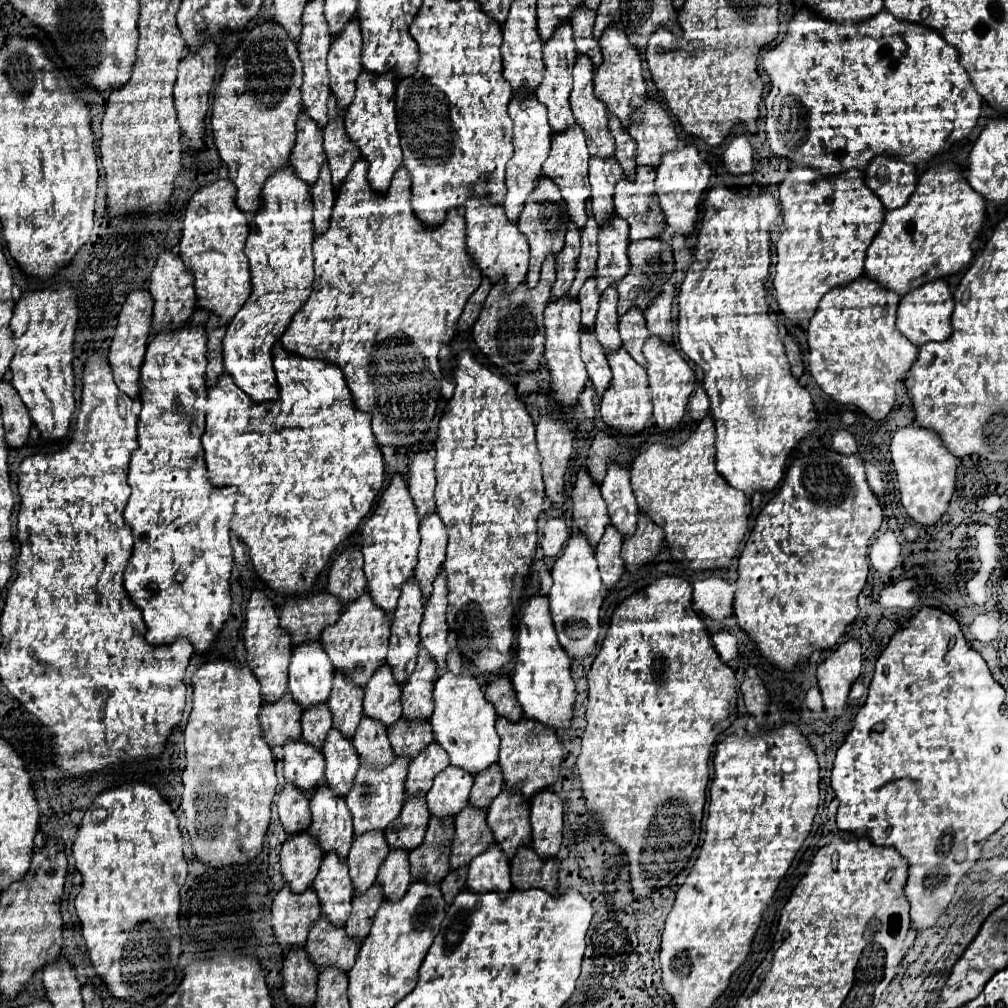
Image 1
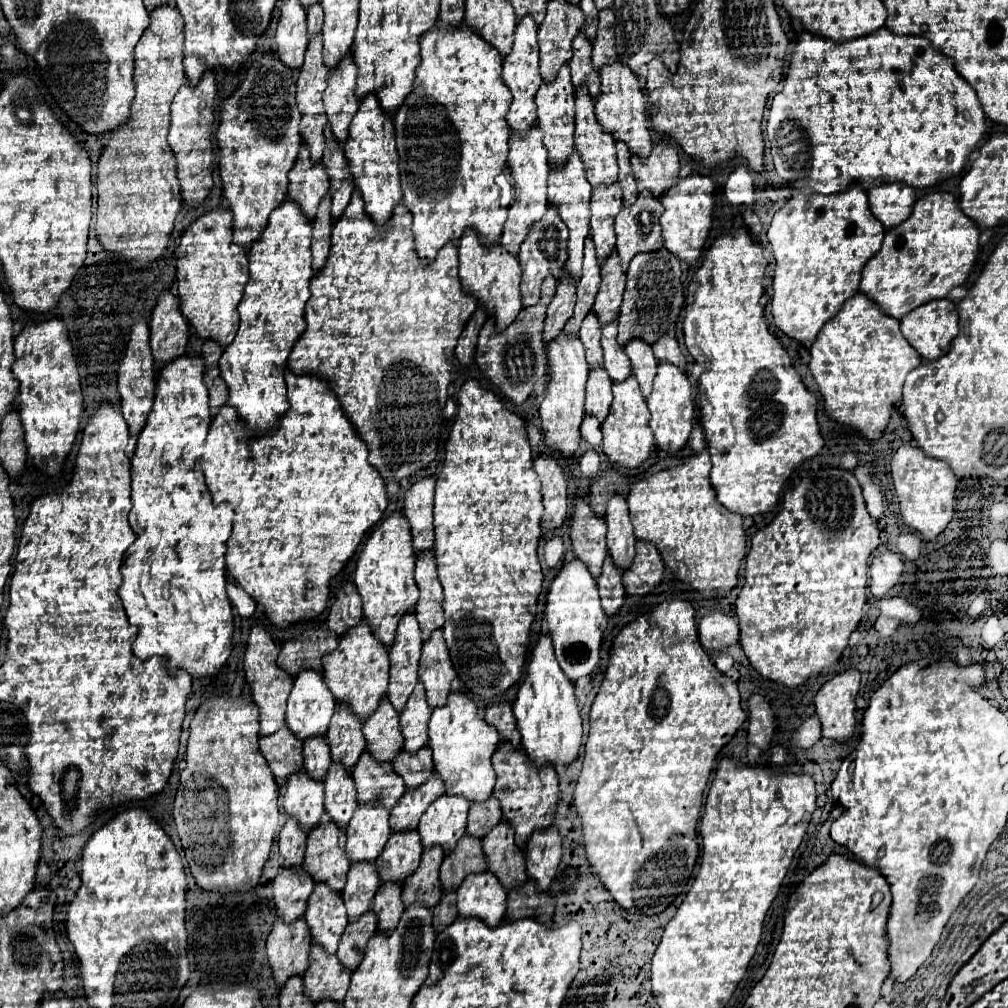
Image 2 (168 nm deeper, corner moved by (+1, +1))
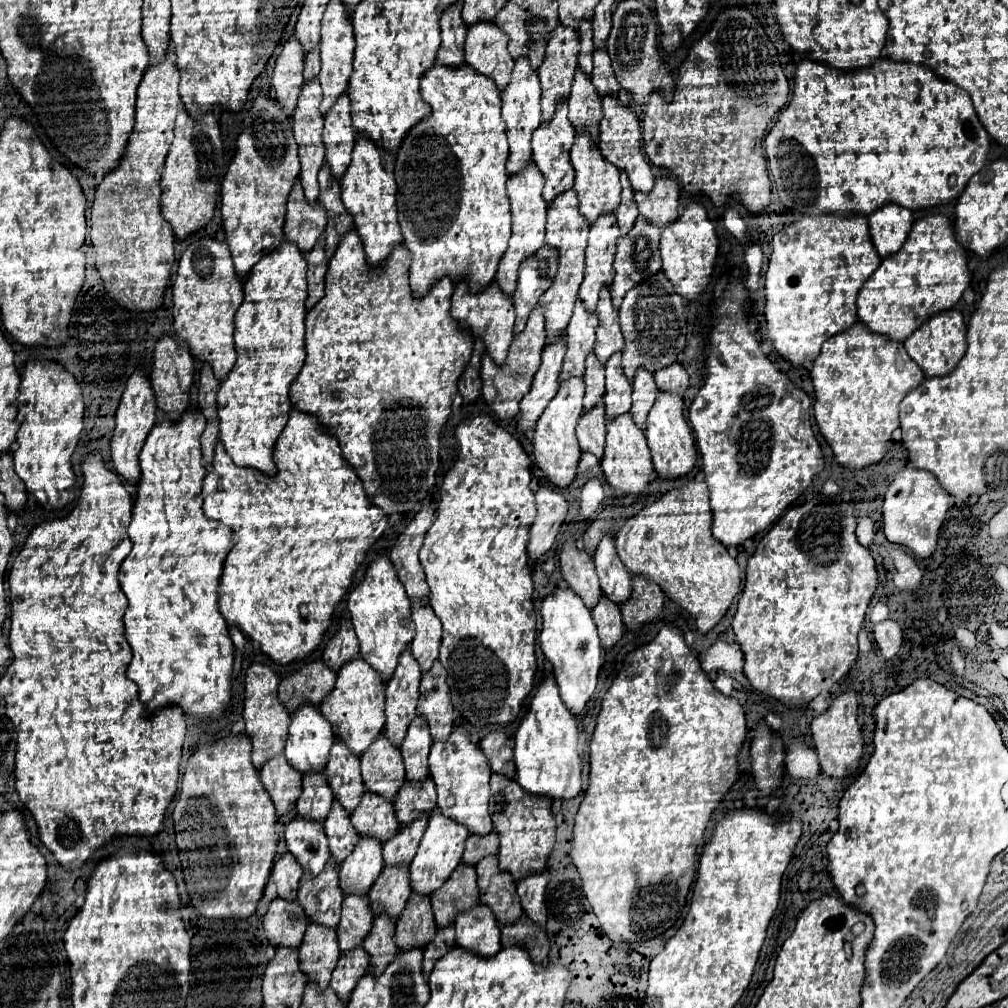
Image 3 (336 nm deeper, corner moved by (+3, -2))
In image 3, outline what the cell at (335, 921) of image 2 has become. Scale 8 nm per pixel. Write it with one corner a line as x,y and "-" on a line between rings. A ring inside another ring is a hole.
311,921
307,925
305,939
299,947
301,971
307,975
307,979
317,981
319,987
325,989
329,985
339,955
341,951
337,943
337,931

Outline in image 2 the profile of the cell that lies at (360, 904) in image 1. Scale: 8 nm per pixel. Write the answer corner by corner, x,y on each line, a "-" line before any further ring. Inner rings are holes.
367,912
359,920
347,924
335,956
349,972
353,972
355,966
361,964
363,952
367,948
367,940
375,934
375,930
377,930
377,922
373,912

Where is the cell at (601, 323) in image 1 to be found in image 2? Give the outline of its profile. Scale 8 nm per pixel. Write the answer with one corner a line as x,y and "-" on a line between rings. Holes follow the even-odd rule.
617,322
603,328
603,352
605,352
605,370
613,382
623,382
631,376
631,364
625,350
617,344

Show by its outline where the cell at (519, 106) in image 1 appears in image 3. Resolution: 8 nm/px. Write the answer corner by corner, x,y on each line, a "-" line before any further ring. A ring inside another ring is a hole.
529,163
525,169
521,169
519,173
509,175
507,179
507,191
509,191
509,199
511,199
511,239
509,239
509,247
499,263
499,271
497,271
497,283
501,285
501,289
511,297
511,293
515,291
515,283
517,283
517,269
519,263
527,257
533,255
533,251
537,251
543,243
545,243
545,211
547,211
547,203
541,199
541,187
545,183
545,177
541,177
541,171
537,171
535,163

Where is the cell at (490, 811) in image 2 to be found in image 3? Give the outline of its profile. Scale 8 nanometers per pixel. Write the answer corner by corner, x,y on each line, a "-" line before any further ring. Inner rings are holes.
491,831
489,835
469,835
465,841
465,855
463,863
477,865
485,855
495,853
499,849
499,835

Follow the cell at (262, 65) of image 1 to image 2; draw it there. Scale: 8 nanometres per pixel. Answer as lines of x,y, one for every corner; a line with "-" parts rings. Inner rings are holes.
275,54
253,58
235,94
225,100
217,130
223,194
233,212
233,242
243,248
259,240
269,214
287,198
287,174
301,146
299,120
295,74

